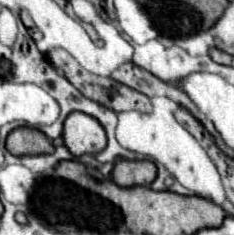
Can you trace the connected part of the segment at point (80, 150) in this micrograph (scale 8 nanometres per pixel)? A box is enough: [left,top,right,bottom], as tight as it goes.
[64,111,106,157]

